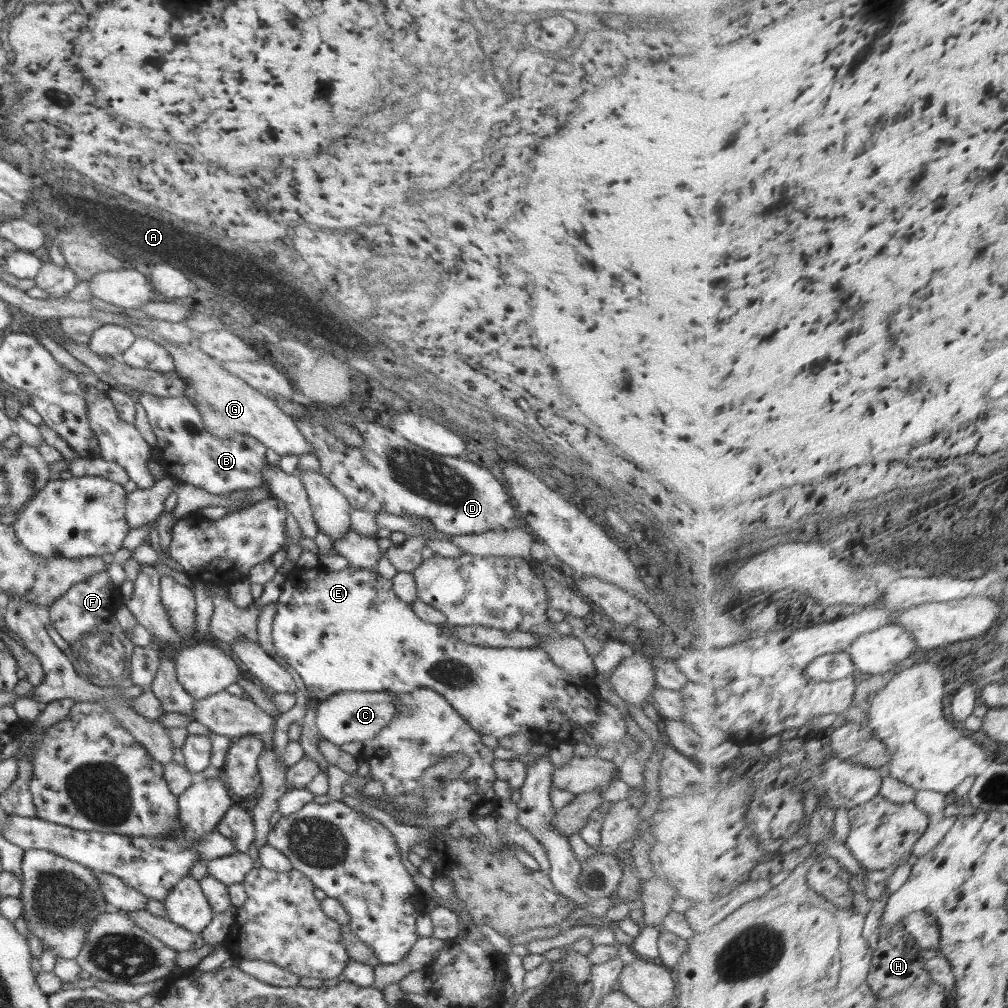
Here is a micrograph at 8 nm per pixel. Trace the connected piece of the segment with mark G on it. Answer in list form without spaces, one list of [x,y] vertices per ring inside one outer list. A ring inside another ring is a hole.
[[[132,323],[129,329],[136,335],[151,338],[161,344],[168,355],[174,359],[174,367],[180,378],[184,380],[184,395],[196,403],[197,409],[203,418],[206,430],[218,438],[228,438],[233,434],[247,434],[259,440],[267,448],[271,448],[281,457],[286,454],[302,455],[312,453],[309,442],[296,426],[295,420],[284,412],[276,401],[269,395],[262,394],[259,390],[248,386],[244,380],[226,372],[221,361],[206,354],[198,344],[173,343],[153,333],[150,329]]]

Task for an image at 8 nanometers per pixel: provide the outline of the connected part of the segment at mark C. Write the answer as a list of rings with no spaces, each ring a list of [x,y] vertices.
[[[342,691],[326,700],[318,701],[316,727],[322,738],[330,740],[340,748],[350,742],[370,741],[378,736],[382,729],[388,727],[396,715],[392,700],[394,700],[394,693],[390,691]]]

